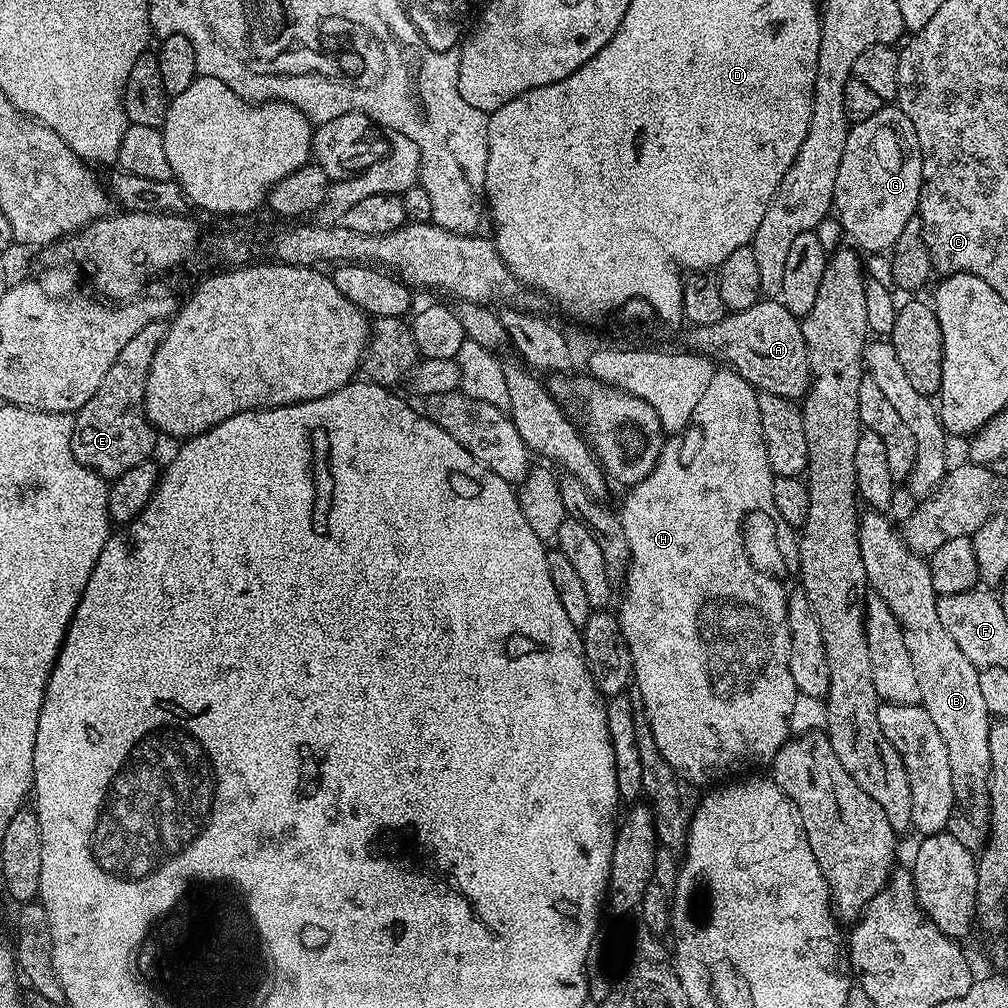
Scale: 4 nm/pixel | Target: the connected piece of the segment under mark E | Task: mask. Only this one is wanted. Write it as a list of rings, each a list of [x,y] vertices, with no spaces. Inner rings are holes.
[[[162,320],[150,322],[143,330],[138,330],[122,354],[106,370],[106,378],[102,378],[102,386],[75,413],[76,425],[72,431],[72,449],[84,466],[91,472],[97,472],[105,480],[111,482],[116,477],[126,474],[130,466],[138,466],[144,460],[153,459],[152,451],[156,448],[158,433],[148,422],[148,415],[144,409],[144,395],[146,394],[146,380],[150,374],[150,362],[154,362],[154,354],[168,333],[168,324]]]

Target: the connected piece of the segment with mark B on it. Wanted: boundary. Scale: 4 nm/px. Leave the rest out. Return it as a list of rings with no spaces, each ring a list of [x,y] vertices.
[[[868,510],[860,517],[860,549],[868,586],[890,606],[890,614],[898,618],[906,650],[910,650],[910,662],[914,662],[914,675],[920,683],[922,707],[934,718],[934,726],[938,726],[938,734],[942,734],[942,742],[946,742],[954,786],[960,794],[973,792],[972,804],[976,809],[972,816],[983,821],[985,809],[989,807],[985,792],[986,781],[992,774],[990,730],[993,721],[978,686],[980,674],[938,618],[937,594],[928,560],[911,552],[897,525],[895,528],[884,516],[887,515],[883,511]]]

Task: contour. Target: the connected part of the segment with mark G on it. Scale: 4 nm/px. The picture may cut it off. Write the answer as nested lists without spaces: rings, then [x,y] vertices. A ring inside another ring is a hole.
[[[881,106],[878,114],[866,118],[862,122],[852,124],[848,129],[848,137],[846,138],[846,150],[842,150],[842,162],[838,162],[838,178],[834,178],[834,216],[839,220],[840,226],[845,237],[857,249],[868,252],[884,252],[887,253],[893,242],[898,238],[898,234],[902,234],[906,222],[910,222],[917,215],[920,206],[920,191],[922,190],[922,150],[918,146],[918,134],[914,134],[914,126],[910,122],[910,118],[906,118],[906,114],[898,106]]]

